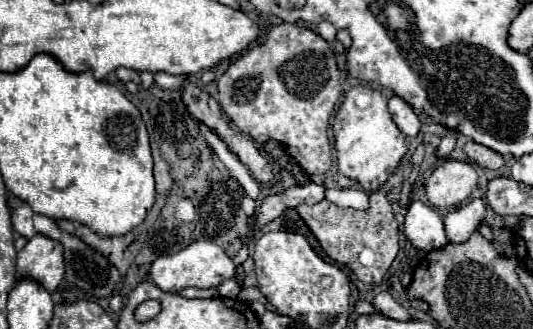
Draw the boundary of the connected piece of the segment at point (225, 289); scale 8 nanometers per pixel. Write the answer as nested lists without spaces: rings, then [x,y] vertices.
[[[229,278],[229,280],[221,282],[221,286],[219,286],[217,290],[219,290],[219,294],[225,296],[225,298],[237,298],[237,294],[241,292],[241,284],[239,284],[235,278]]]

